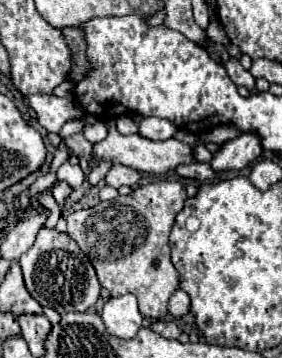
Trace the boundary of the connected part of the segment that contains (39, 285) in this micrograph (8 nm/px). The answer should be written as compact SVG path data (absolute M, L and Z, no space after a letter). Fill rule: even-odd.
M40 229L34 245L20 257L20 267L24 275L24 285L28 293L42 305L52 307L60 315L64 313L84 313L100 297L100 283L96 271L88 257L80 251L74 239L66 233L58 233L56 229Z

